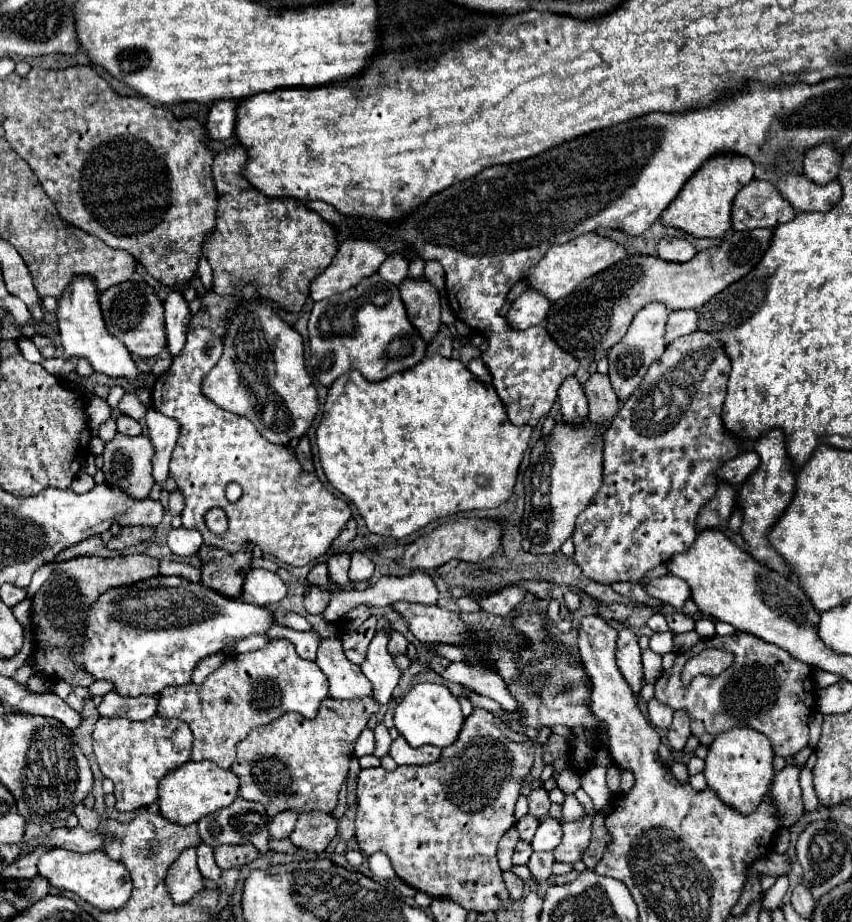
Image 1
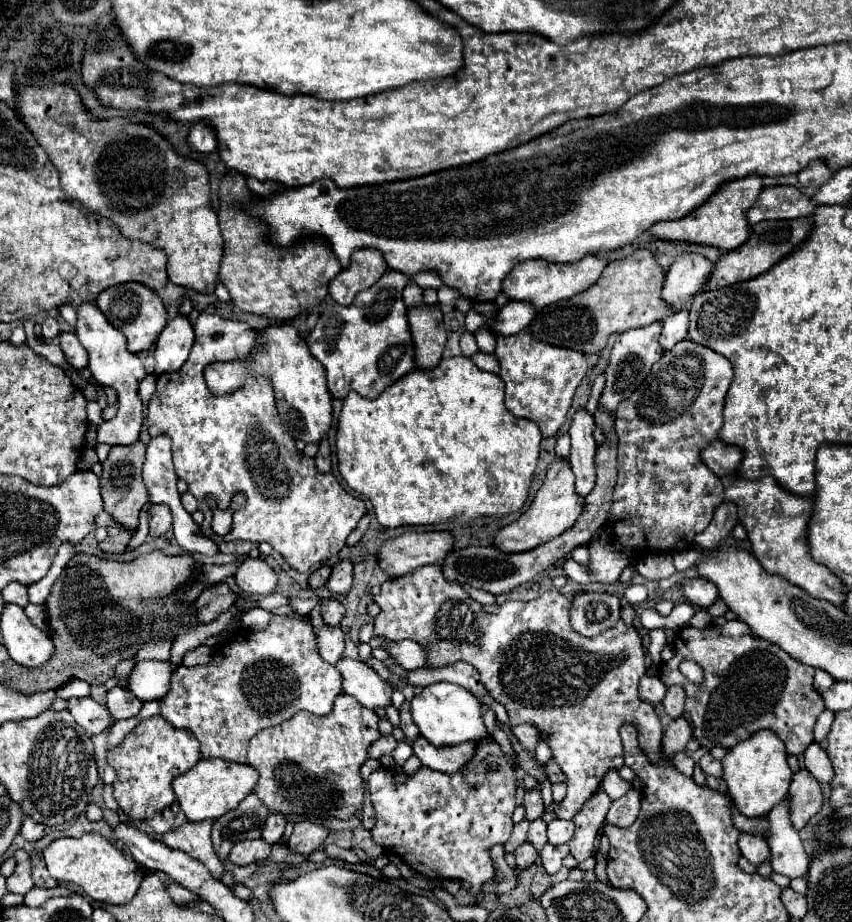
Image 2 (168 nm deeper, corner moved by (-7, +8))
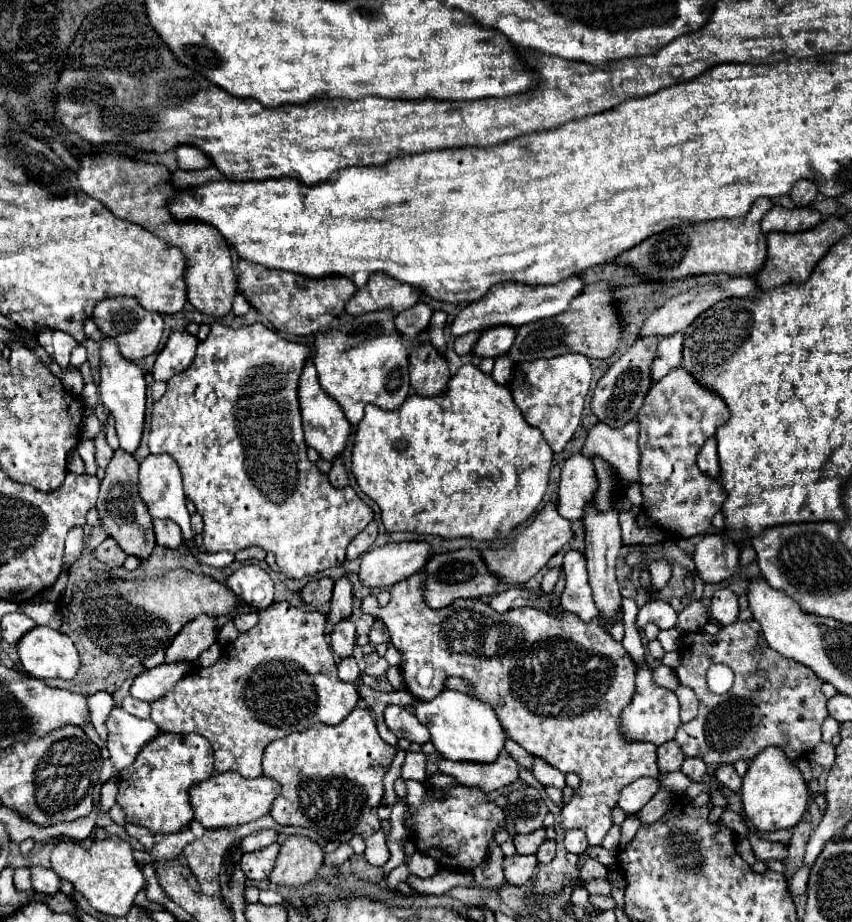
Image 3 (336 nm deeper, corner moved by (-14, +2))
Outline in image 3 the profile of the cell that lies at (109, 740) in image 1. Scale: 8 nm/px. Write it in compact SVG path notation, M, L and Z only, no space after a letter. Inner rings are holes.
M161 733L143 747L135 763L119 777L117 803L127 815L127 823L147 827L151 833L179 833L193 821L189 787L213 775L213 749L207 739L189 733Z

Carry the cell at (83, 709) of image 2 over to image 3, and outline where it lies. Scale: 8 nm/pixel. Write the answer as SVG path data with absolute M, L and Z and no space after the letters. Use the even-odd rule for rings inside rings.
M121 707L111 711L107 719L107 729L109 729L109 737L107 737L109 753L115 765L115 773L113 773L115 779L121 775L123 769L127 769L135 761L143 745L147 745L159 733L163 733L159 725L155 725L155 721L133 717Z

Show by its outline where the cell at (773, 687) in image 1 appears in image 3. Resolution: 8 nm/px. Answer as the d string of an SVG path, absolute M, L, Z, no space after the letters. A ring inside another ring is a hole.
M755 619L721 627L717 635L687 633L679 653L683 659L677 667L679 681L691 687L699 699L699 715L679 725L675 735L685 757L699 757L707 765L721 767L739 759L751 761L765 747L779 747L789 759L795 759L821 743L821 723L829 715L827 699L821 693L823 681L809 667L775 653L761 639L761 625ZM715 663L723 663L735 673L735 683L725 695L711 693L705 681L707 669Z

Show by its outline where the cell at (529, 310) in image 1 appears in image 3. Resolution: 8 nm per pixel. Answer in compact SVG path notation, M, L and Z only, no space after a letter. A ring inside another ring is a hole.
M491 327L491 329L485 329L479 339L475 341L471 353L473 355L479 355L479 357L499 357L499 355L505 355L507 349L511 347L511 343L515 341L515 329L513 327Z

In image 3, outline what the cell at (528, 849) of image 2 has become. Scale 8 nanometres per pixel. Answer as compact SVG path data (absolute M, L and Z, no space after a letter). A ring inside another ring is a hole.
M511 855L505 857L503 861L503 873L505 873L505 881L509 885L525 885L527 881L531 881L533 873L537 867L537 857L535 855Z

